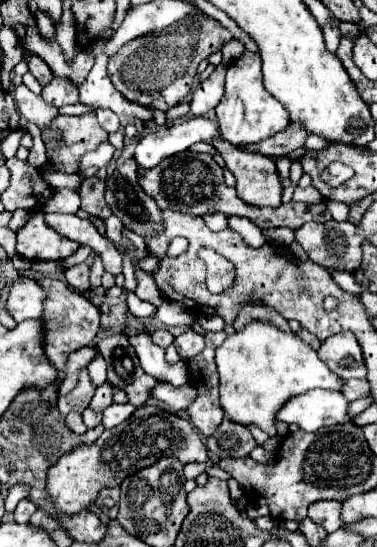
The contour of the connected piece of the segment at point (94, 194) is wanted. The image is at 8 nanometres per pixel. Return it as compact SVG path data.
M83 179L79 189L81 199L80 208L90 215L106 220L112 212L107 209L107 203L103 201L103 181L97 179Z

